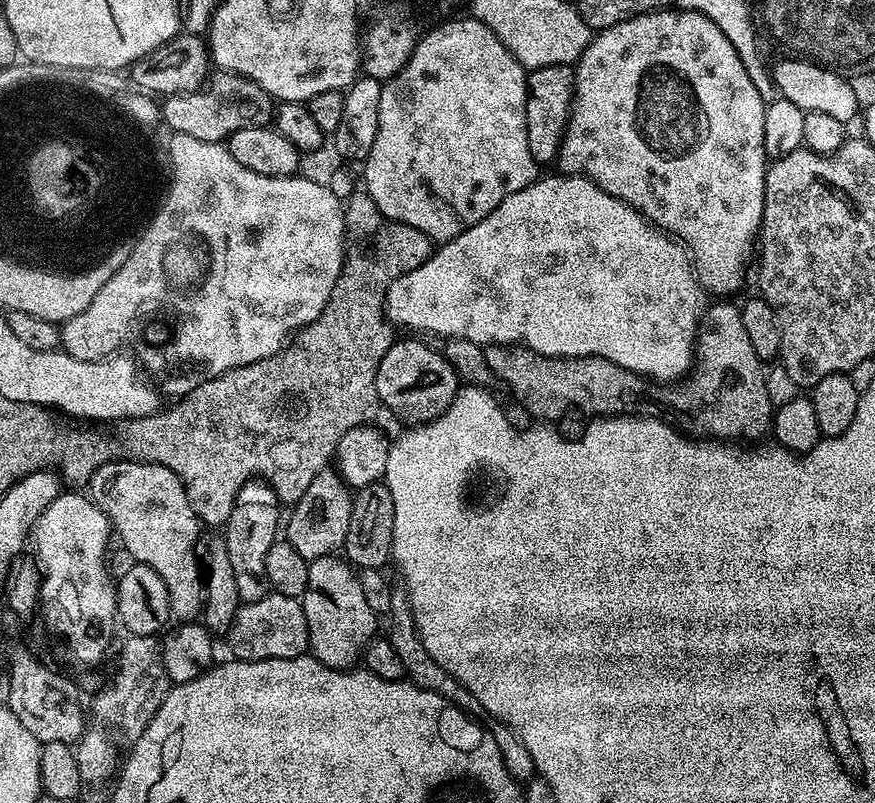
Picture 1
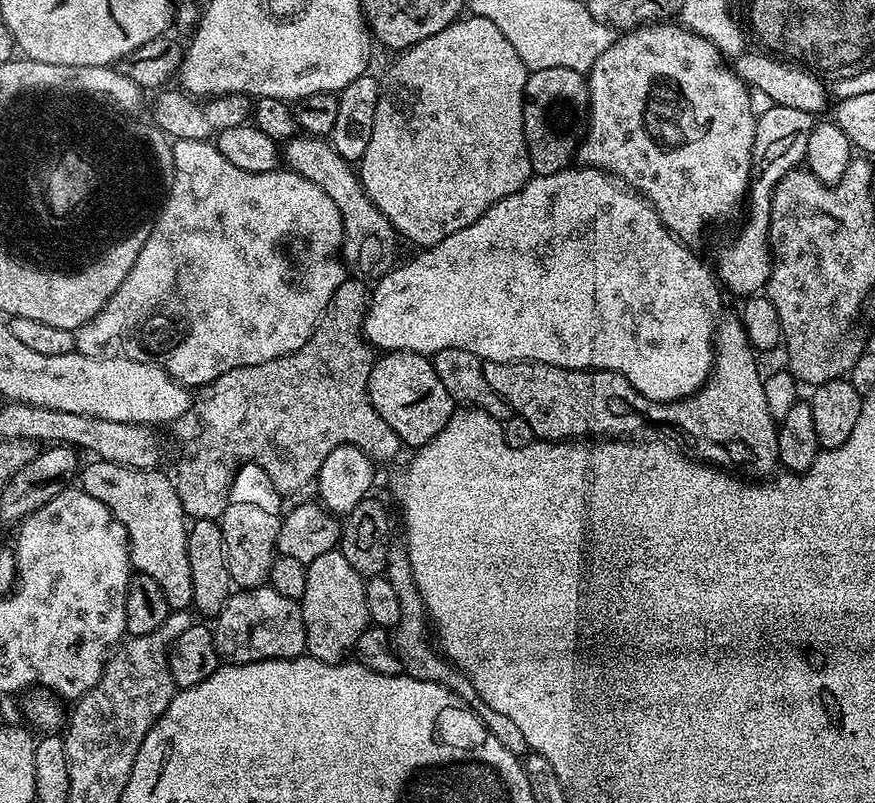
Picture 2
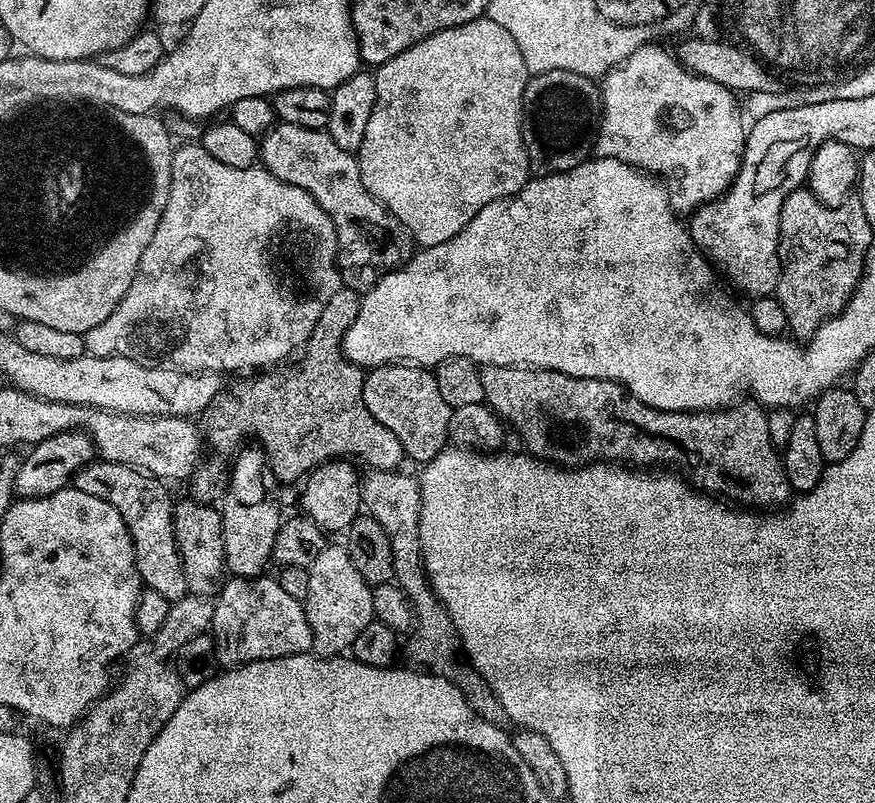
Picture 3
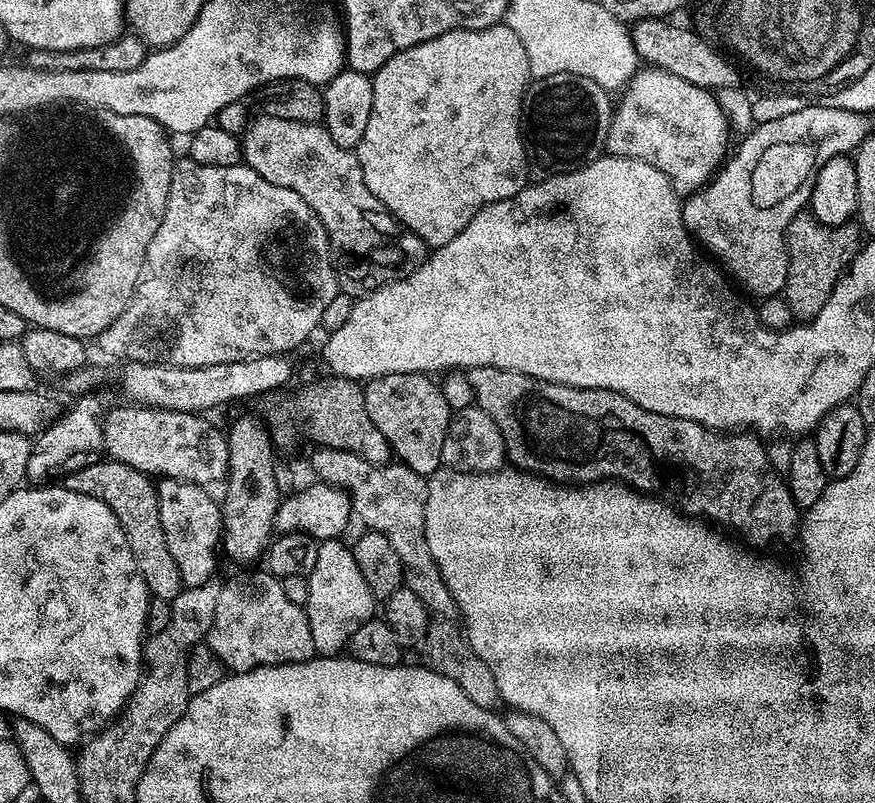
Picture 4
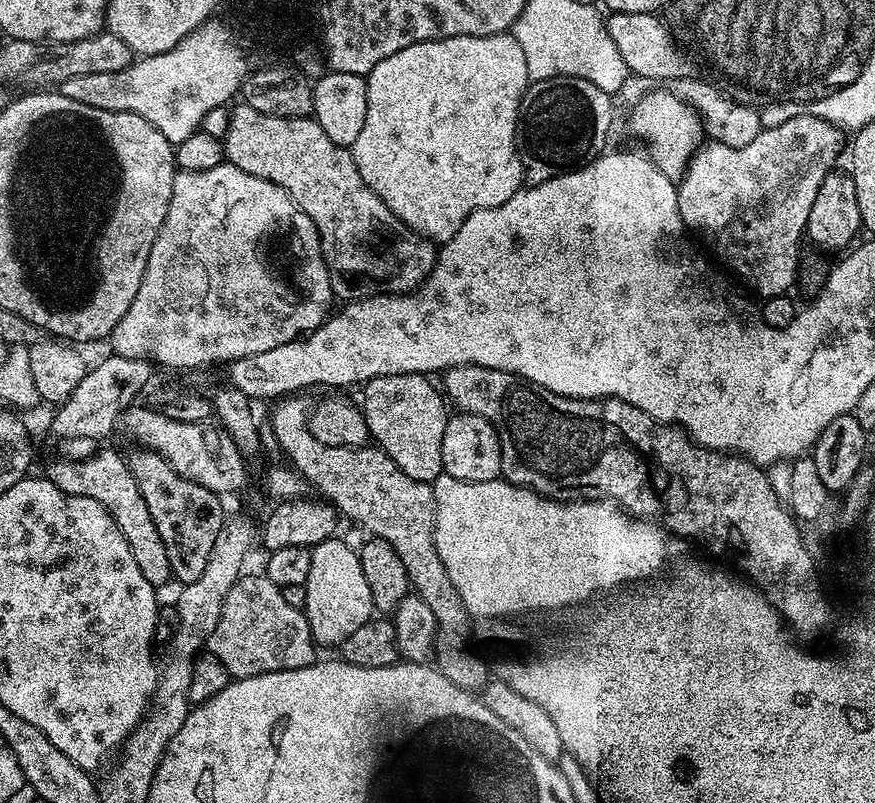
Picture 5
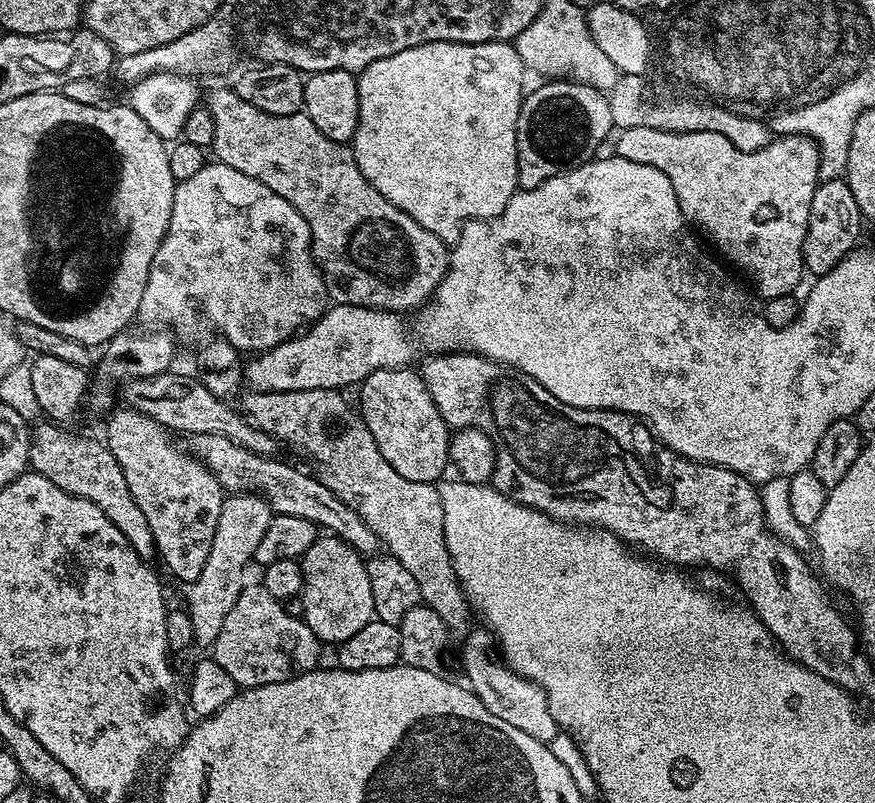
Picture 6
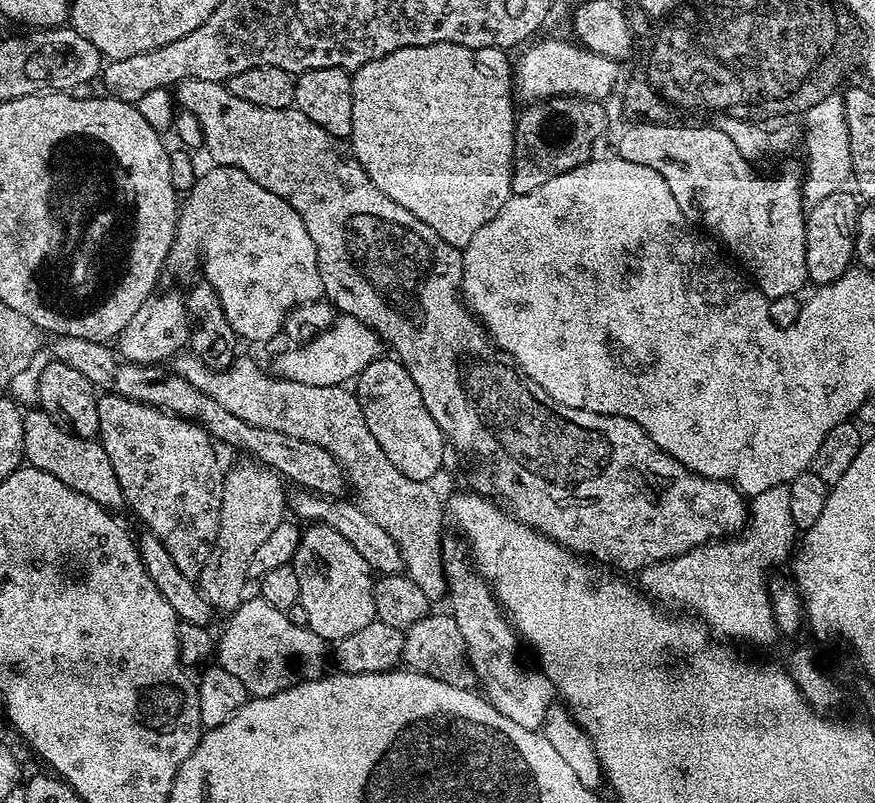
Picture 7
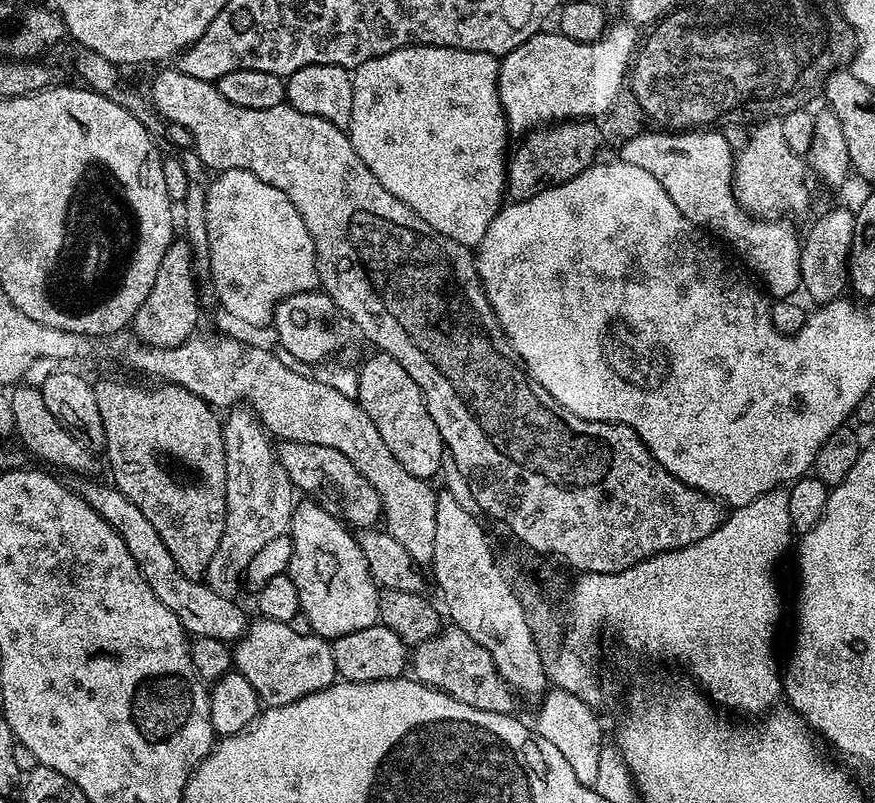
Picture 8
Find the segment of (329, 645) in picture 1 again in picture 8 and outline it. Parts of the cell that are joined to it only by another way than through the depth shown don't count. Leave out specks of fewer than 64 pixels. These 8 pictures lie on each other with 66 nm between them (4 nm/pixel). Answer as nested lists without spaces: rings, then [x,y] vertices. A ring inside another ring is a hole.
[[[311,498],[303,502],[305,504],[297,503],[292,510],[290,525],[292,557],[286,574],[294,582],[294,586],[298,586],[300,610],[306,614],[306,618],[310,618],[313,633],[331,642],[342,634],[354,634],[354,630],[366,630],[366,626],[374,626],[380,619],[378,610],[380,592],[378,585],[372,581],[368,563],[360,549],[359,539],[349,531],[343,519],[327,512],[323,505]]]

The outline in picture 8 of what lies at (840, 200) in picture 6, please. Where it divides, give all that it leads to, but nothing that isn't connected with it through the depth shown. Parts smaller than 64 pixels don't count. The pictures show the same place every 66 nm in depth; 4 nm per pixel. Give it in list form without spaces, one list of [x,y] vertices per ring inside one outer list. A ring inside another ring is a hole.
[[[832,208],[824,213],[818,220],[814,221],[808,228],[808,233],[803,233],[800,245],[800,282],[803,291],[808,291],[808,296],[813,300],[813,305],[823,306],[831,300],[839,300],[845,295],[849,287],[848,259],[850,258],[850,246],[854,242],[855,211],[848,208]]]

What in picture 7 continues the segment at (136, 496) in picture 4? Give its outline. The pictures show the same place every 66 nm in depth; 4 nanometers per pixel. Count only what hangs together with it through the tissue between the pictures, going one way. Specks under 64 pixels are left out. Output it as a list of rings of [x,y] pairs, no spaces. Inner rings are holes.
[[[43,410],[25,411],[23,420],[23,459],[31,467],[46,470],[46,474],[54,474],[58,482],[66,482],[70,490],[78,490],[78,494],[86,494],[86,498],[98,502],[104,508],[117,510],[116,508],[125,507],[122,486],[118,486],[118,474],[114,474],[114,466],[110,458],[106,458],[106,450],[99,439],[83,440],[73,432],[67,432],[65,428],[55,424]]]

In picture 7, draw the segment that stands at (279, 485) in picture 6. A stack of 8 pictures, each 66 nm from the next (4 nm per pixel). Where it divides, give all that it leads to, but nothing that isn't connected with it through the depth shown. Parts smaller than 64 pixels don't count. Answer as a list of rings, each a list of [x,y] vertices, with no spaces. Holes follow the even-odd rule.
[[[296,490],[293,493],[293,496],[292,493],[290,496],[290,512],[291,515],[293,512],[297,516],[293,516],[297,521],[325,524],[330,526],[330,530],[338,530],[338,534],[342,534],[342,538],[346,538],[346,542],[350,542],[350,546],[354,546],[358,554],[362,554],[362,558],[368,563],[373,573],[380,576],[399,576],[404,572],[402,554],[394,538],[390,538],[390,534],[386,534],[386,530],[382,530],[382,526],[378,526],[374,518],[367,516],[360,509],[359,503],[351,502],[350,504],[346,498],[319,496],[317,492]]]

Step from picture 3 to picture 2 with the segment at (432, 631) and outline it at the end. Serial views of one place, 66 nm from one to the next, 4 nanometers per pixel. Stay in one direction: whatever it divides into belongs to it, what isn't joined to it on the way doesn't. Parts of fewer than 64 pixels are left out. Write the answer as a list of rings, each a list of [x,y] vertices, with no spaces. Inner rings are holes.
[[[389,559],[386,577],[390,584],[394,586],[394,591],[398,594],[398,602],[401,606],[401,618],[394,627],[394,643],[398,658],[404,667],[403,675],[446,686],[446,690],[453,692],[488,727],[490,734],[494,734],[494,738],[498,738],[498,742],[502,742],[502,746],[506,746],[506,750],[510,750],[510,754],[521,758],[527,756],[530,749],[526,738],[522,734],[522,729],[511,718],[506,718],[506,714],[502,714],[498,710],[490,710],[490,706],[486,706],[486,702],[482,702],[478,690],[474,690],[474,682],[470,682],[468,675],[438,651],[437,645],[430,635],[428,611],[422,600],[422,594],[414,582],[414,574],[408,559]]]

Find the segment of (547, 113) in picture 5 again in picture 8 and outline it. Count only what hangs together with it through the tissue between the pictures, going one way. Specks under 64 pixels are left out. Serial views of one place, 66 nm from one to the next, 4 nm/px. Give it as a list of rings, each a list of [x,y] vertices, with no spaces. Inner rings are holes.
[[[580,118],[548,122],[523,137],[524,145],[511,153],[506,164],[506,196],[509,201],[529,200],[551,185],[561,184],[586,169],[597,159],[592,143],[598,140],[597,129]]]

